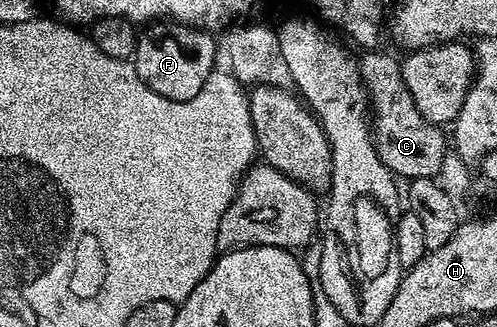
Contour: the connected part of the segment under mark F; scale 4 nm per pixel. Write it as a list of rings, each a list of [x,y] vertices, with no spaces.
[[[153,22],[148,25],[138,35],[137,49],[132,58],[132,66],[137,72],[137,76],[155,94],[159,94],[168,100],[175,102],[187,102],[203,90],[203,86],[209,81],[209,76],[215,70],[213,64],[217,60],[217,50],[219,54],[219,44],[213,41],[214,33],[209,30],[191,28],[188,24],[179,24],[176,22]]]

